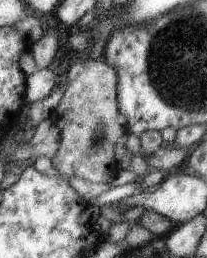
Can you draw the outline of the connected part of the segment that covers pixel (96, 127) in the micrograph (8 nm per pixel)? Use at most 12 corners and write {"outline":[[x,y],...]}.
{"outline":[[77,59],[53,118],[65,176],[108,183],[125,133],[119,77]]}

